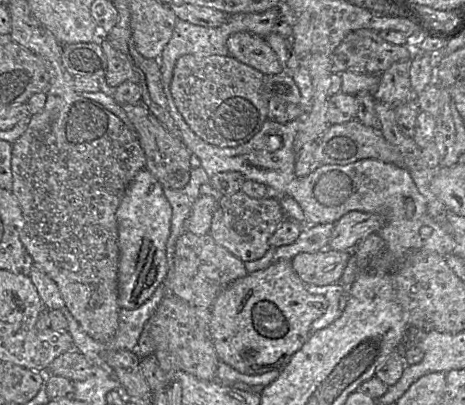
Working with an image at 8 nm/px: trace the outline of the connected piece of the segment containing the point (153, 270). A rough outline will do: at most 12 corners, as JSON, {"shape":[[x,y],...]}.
{"shape":[[146,168],[116,212],[119,306],[152,297],[168,270],[172,208]]}

